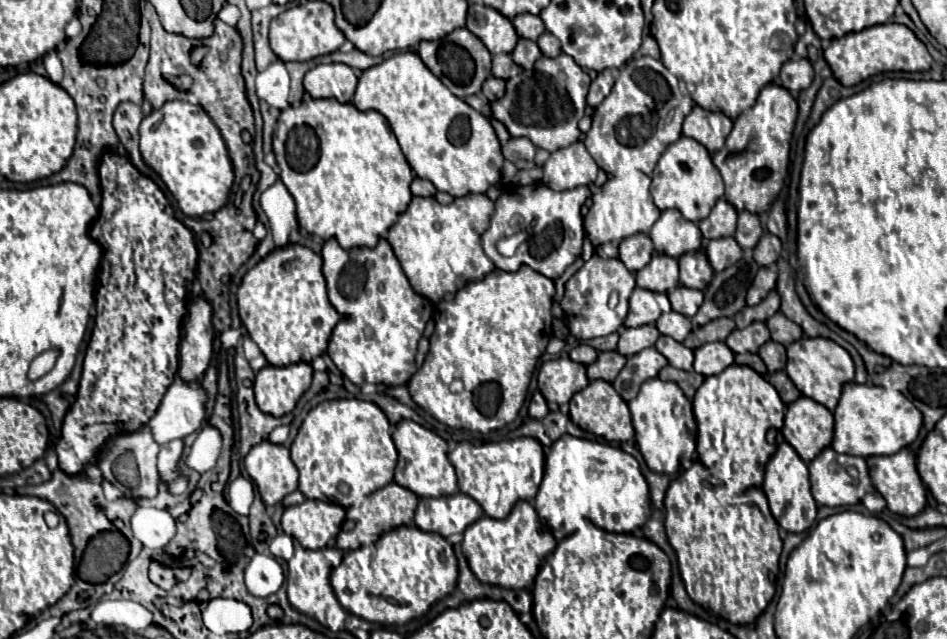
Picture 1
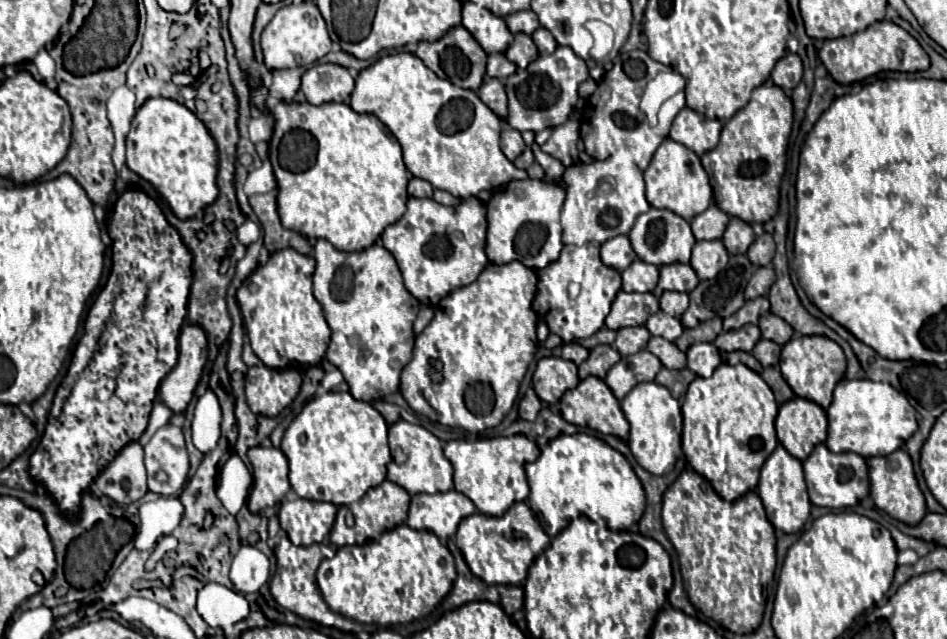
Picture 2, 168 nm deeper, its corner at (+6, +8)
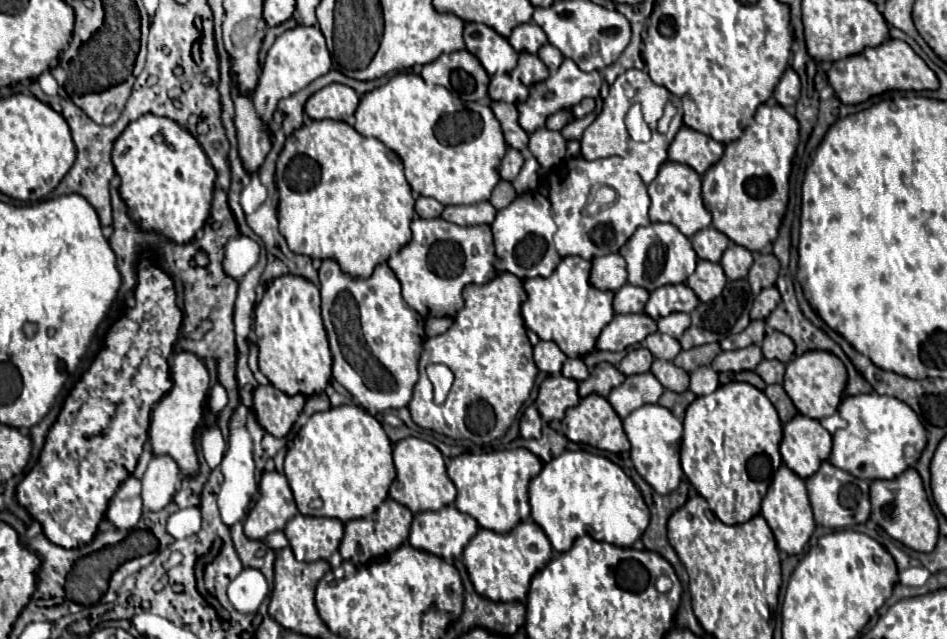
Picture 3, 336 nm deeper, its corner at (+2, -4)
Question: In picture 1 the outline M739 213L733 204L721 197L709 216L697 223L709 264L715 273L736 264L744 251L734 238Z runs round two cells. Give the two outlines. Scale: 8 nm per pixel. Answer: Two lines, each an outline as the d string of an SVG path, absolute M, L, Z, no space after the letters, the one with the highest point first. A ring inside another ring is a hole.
M721 197L713 205L709 216L697 223L703 242L734 236L737 229L739 213L733 204Z
M726 236L703 242L709 264L715 273L721 272L728 266L736 264L742 258L744 251L734 236Z

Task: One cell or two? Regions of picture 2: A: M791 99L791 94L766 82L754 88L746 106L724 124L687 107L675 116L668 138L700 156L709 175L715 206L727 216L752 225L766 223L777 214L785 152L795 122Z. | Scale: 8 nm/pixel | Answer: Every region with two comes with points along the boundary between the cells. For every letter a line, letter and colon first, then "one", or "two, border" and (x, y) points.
A: two, border (723, 124), (716, 145), (700, 156)

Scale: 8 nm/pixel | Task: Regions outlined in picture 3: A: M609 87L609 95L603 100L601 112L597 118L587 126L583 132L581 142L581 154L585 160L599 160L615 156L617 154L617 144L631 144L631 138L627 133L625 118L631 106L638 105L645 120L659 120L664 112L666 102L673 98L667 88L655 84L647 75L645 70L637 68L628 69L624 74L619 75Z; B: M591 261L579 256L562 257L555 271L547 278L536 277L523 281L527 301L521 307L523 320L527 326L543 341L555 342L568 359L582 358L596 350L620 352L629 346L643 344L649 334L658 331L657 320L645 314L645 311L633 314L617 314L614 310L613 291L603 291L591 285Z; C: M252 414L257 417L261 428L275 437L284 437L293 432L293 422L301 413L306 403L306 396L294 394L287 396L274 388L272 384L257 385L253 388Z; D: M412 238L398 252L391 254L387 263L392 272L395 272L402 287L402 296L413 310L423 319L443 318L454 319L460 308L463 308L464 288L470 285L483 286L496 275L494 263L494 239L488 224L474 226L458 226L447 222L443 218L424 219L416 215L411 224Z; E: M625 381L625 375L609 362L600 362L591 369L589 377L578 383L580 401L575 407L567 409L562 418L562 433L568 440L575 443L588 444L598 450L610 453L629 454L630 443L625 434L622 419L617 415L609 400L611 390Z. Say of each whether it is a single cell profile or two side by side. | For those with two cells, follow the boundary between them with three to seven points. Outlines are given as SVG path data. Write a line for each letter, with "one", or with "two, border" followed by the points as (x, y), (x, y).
A: one
B: two, border (615, 312), (596, 339), (596, 348)
C: one
D: one
E: two, border (605, 397), (598, 393), (591, 393), (580, 399)

